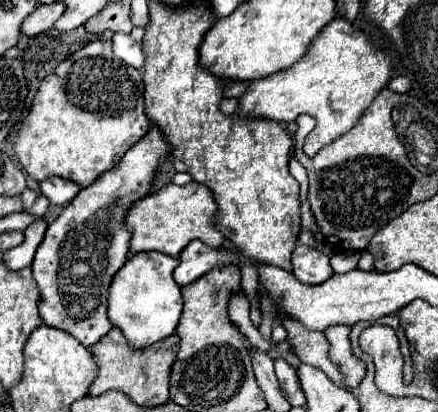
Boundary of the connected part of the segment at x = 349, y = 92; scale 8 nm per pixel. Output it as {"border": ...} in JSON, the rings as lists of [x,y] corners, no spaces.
{"border":[[[332,19],[310,43],[300,61],[280,73],[252,81],[238,99],[236,115],[270,119],[276,123],[296,121],[302,113],[314,117],[316,127],[306,137],[306,155],[314,157],[324,145],[354,127],[374,95],[392,79],[392,73],[390,57],[376,49],[366,33],[354,29],[352,23],[344,19]]]}

